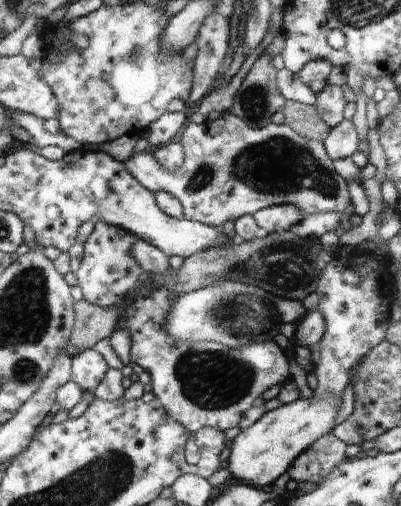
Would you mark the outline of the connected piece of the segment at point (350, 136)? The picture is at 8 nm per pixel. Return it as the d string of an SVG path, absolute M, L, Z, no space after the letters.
M343 119L337 126L331 128L322 141L330 159L343 160L358 152L359 136L352 120Z

